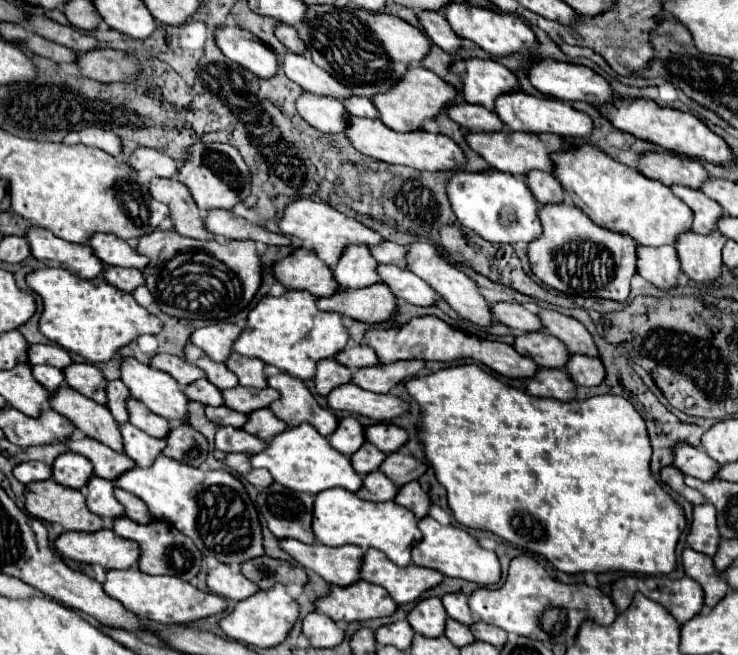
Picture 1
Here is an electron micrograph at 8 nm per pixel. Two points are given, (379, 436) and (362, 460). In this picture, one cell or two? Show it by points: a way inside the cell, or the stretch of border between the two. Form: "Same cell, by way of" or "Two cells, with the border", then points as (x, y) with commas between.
Two cells, with the border (367, 441), (371, 442), (374, 446), (376, 446), (376, 448), (378, 448), (378, 450), (381, 450), (382, 452), (384, 452), (384, 454), (387, 455)

